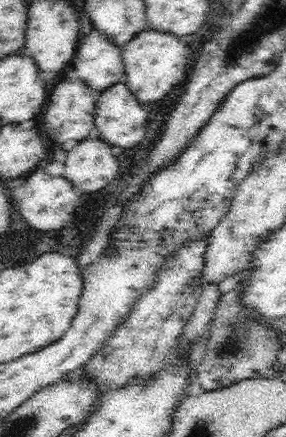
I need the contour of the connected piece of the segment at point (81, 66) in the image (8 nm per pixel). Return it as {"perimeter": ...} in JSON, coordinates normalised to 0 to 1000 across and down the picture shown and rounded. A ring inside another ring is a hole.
{"perimeter":[[[325,64],[283,80],[259,121],[276,174],[339,206],[437,181],[427,108],[367,71]]]}

